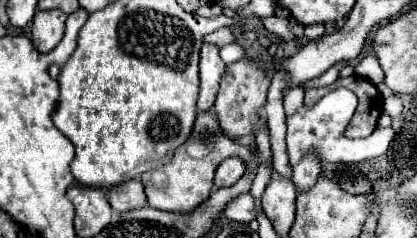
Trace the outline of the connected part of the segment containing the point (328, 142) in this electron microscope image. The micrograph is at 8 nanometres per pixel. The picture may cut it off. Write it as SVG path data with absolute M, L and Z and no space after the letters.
M334 89L324 95L314 107L300 107L300 111L286 119L288 123L288 155L290 165L296 165L310 149L316 149L324 163L356 163L364 159L374 159L386 153L390 137L370 137L370 139L348 139L342 133L346 131L356 109L356 95L350 89Z

